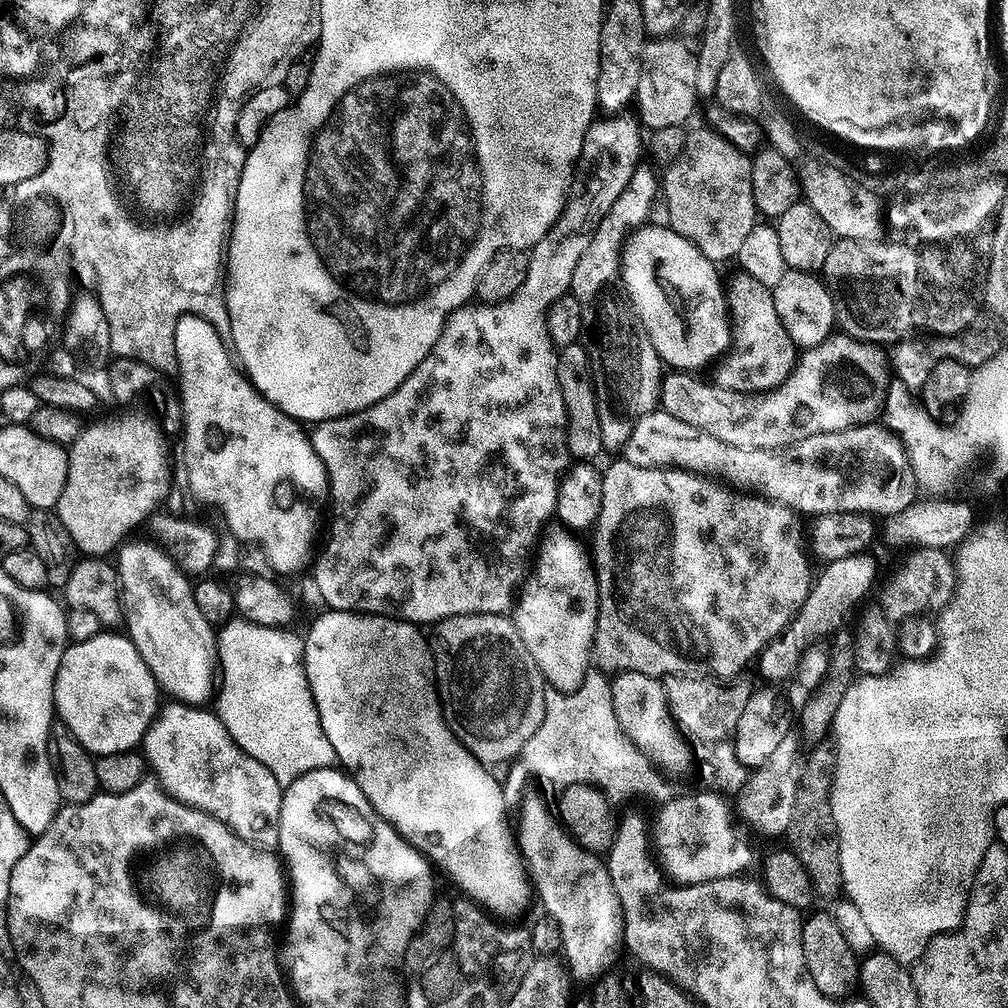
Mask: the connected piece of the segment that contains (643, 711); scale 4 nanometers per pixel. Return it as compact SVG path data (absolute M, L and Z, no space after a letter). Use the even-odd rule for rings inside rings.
M621 672L613 675L612 701L618 726L626 734L632 745L647 756L657 769L668 772L680 772L692 764L692 752L683 740L681 729L672 715L668 705L668 695L664 689L663 679L637 672Z

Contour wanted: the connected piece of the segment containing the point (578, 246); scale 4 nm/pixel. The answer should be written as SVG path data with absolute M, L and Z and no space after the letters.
M608 114L603 117L605 120L593 119L586 130L586 138L576 160L564 209L560 211L552 229L538 243L532 245L528 252L526 282L518 286L516 293L509 300L497 304L477 303L476 308L465 306L451 312L430 354L422 358L422 362L404 379L398 390L386 394L386 398L382 398L365 412L319 421L313 427L316 429L310 432L314 450L318 458L322 458L322 466L328 475L330 516L332 512L332 525L328 528L328 545L321 556L319 553L315 557L310 573L312 572L312 580L316 583L317 594L328 603L325 605L331 611L367 612L374 616L394 616L398 620L406 620L417 626L434 626L440 620L458 614L504 614L513 607L514 597L525 579L526 569L530 564L530 553L537 547L545 531L544 523L550 518L553 519L560 478L570 464L564 403L562 392L558 390L556 373L558 349L546 330L546 314L555 300L565 296L571 289L574 266L578 266L578 258L582 258L586 246L590 246L590 238L598 230L602 218L606 218L610 206L614 206L618 194L626 190L626 182L630 182L634 170L641 167L642 125L635 115L626 115Z

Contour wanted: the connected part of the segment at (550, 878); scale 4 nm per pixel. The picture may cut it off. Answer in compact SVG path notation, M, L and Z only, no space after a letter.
M525 791L518 805L518 847L528 870L528 879L534 889L534 896L540 899L545 913L557 920L562 930L562 956L569 975L575 983L595 983L609 973L612 963L619 958L624 948L624 911L622 902L614 890L614 882L608 873L608 865L597 853L586 850L560 823L557 813L544 801L540 792Z

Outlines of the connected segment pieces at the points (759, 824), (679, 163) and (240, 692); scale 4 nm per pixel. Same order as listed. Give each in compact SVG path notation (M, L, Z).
M790 734L782 738L782 743L775 748L774 754L766 758L760 767L751 769L748 780L740 787L734 796L734 808L750 827L764 836L783 837L790 826L790 814L794 812L794 798L796 797L796 785L800 783L798 760L796 764L795 735Z
M711 127L691 129L685 138L682 152L674 162L667 165L662 172L662 200L668 211L667 227L672 228L682 238L686 238L697 248L707 260L721 262L732 260L742 250L742 242L746 234L758 222L754 190L752 189L752 161L750 156L735 148L730 140L721 136Z
M233 618L219 629L218 639L216 641L219 672L218 691L214 696L214 711L216 717L222 722L222 726L226 726L230 738L234 738L234 742L240 749L246 754L250 754L250 758L258 758L258 762L262 762L262 766L266 766L266 770L270 770L270 774L274 774L274 778L278 778L281 786L293 784L298 778L302 778L302 774L310 774L310 770L337 767L332 740L326 738L324 723L318 718L316 699L314 698L314 694L310 694L310 682L306 676L306 645L303 635L297 634L295 636L294 633L288 631L292 630L285 630L283 627L267 628L266 626L255 624L243 618Z

